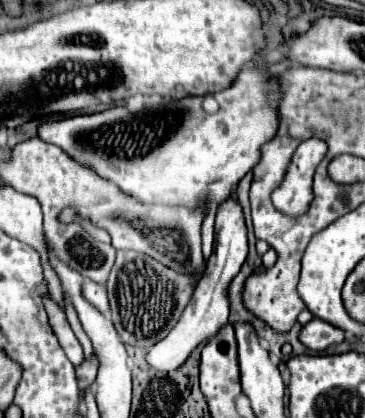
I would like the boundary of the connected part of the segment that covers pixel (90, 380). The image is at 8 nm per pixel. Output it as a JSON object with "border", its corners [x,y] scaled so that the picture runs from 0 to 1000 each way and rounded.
{"border":[[[252,856],[252,861],[230,861],[230,871],[225,871],[219,880],[208,880],[214,919],[219,919],[219,928],[225,928],[225,933],[236,933],[236,923],[252,923],[252,919],[258,919],[263,885],[268,885],[263,856]]]}

